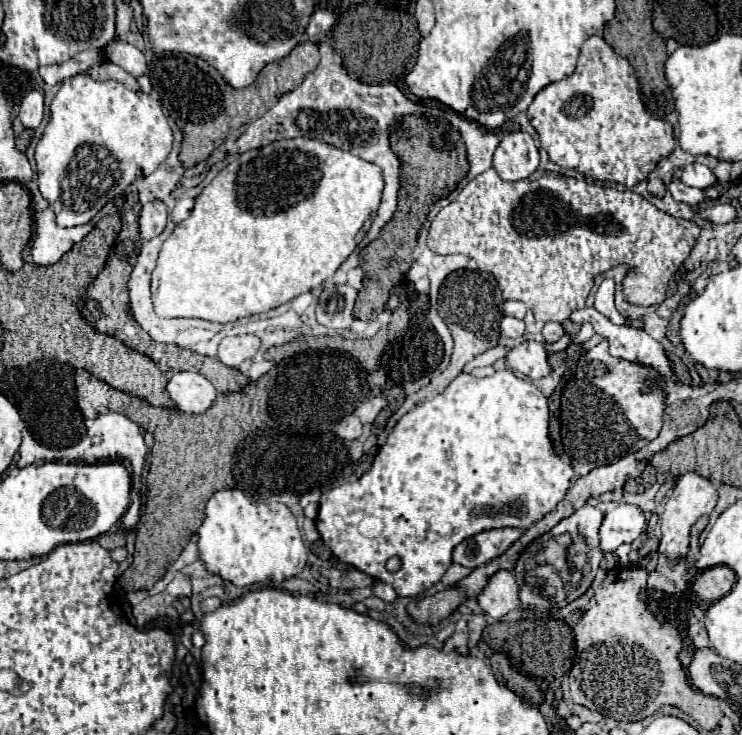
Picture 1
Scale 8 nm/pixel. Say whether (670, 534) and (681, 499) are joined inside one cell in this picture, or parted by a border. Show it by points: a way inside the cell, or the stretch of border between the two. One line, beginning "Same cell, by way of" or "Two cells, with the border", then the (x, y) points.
Same cell, by way of (681, 516)

